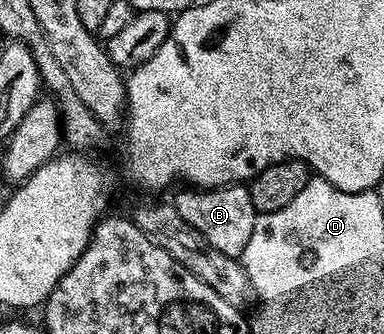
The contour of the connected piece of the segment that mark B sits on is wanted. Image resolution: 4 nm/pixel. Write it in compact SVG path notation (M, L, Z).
M233 183L230 187L211 187L208 189L181 189L171 199L173 207L191 225L191 229L199 229L207 241L211 241L219 253L227 253L227 257L240 260L243 249L247 249L247 240L255 230L255 221L259 212L251 205L251 193L248 186Z

